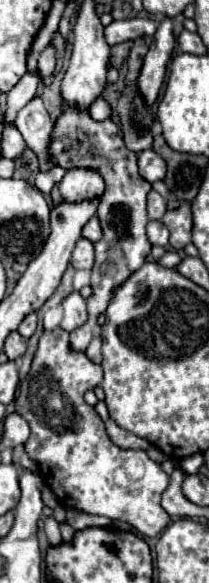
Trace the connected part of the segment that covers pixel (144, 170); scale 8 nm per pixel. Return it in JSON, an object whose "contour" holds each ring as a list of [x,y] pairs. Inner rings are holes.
{"contour":[[[151,149],[139,153],[139,173],[143,179],[147,179],[149,183],[153,181],[161,181],[165,177],[167,165],[165,161]]]}

